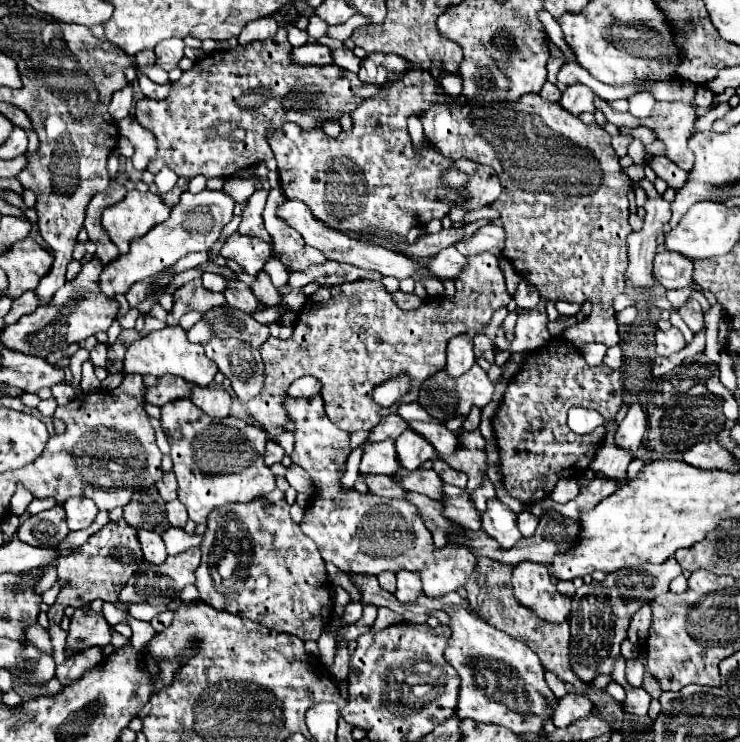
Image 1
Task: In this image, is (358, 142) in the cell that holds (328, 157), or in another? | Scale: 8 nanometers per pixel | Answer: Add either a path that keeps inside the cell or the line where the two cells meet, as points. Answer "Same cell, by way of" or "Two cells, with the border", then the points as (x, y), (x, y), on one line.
Same cell, by way of (342, 152)

